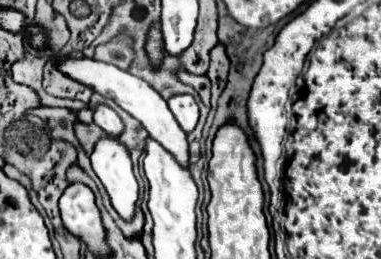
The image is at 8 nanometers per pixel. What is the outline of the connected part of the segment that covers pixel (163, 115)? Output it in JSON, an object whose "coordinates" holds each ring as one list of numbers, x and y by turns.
{"coordinates":[[69,58,59,62,59,70,67,76,71,76,73,80,79,80,81,84,97,90,101,96,109,96,115,104,119,104,123,110,127,110,131,116,135,116,143,128,149,132,149,136,153,140,157,140,163,148,171,150,173,156,187,166,189,164,189,152,187,152,187,134,179,128,177,120,173,118,171,110,167,108,167,102,163,100,163,96,159,92,155,92,145,80,133,76,131,72,119,70,113,64,105,64,105,62,97,62,93,58]]}

